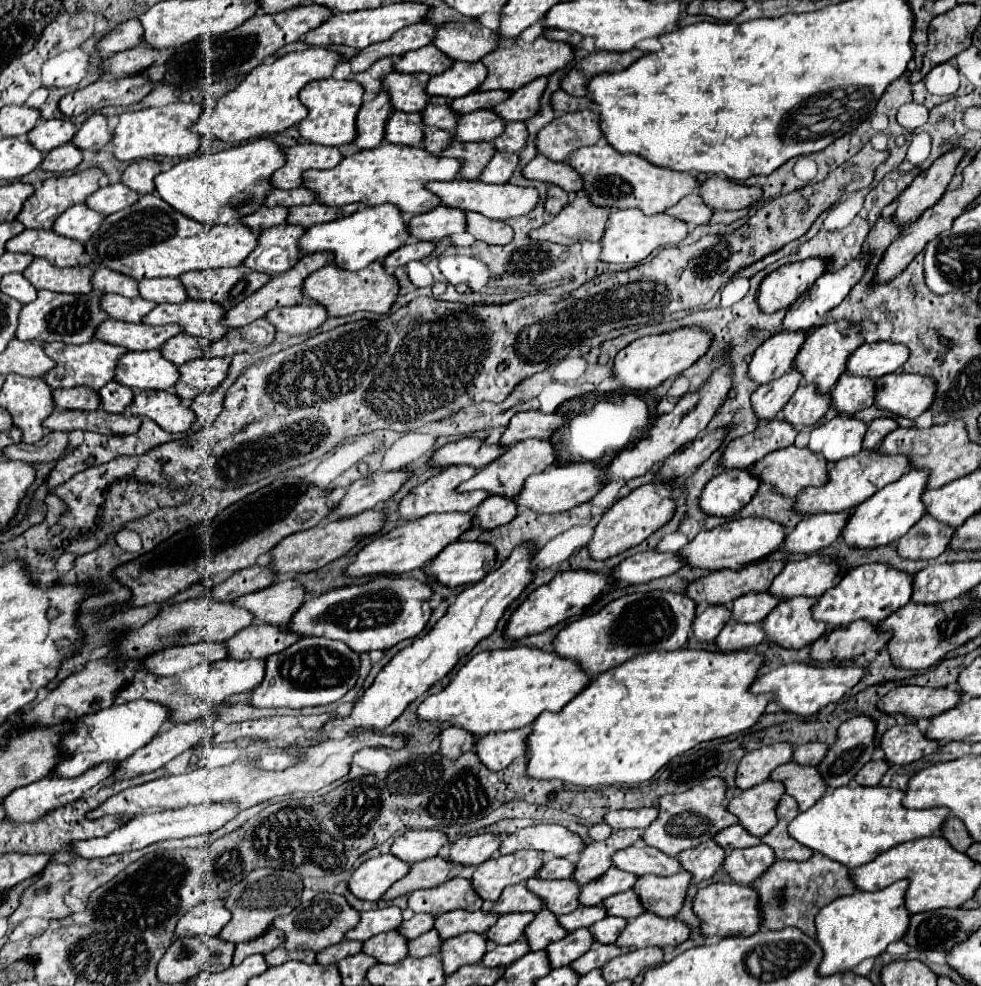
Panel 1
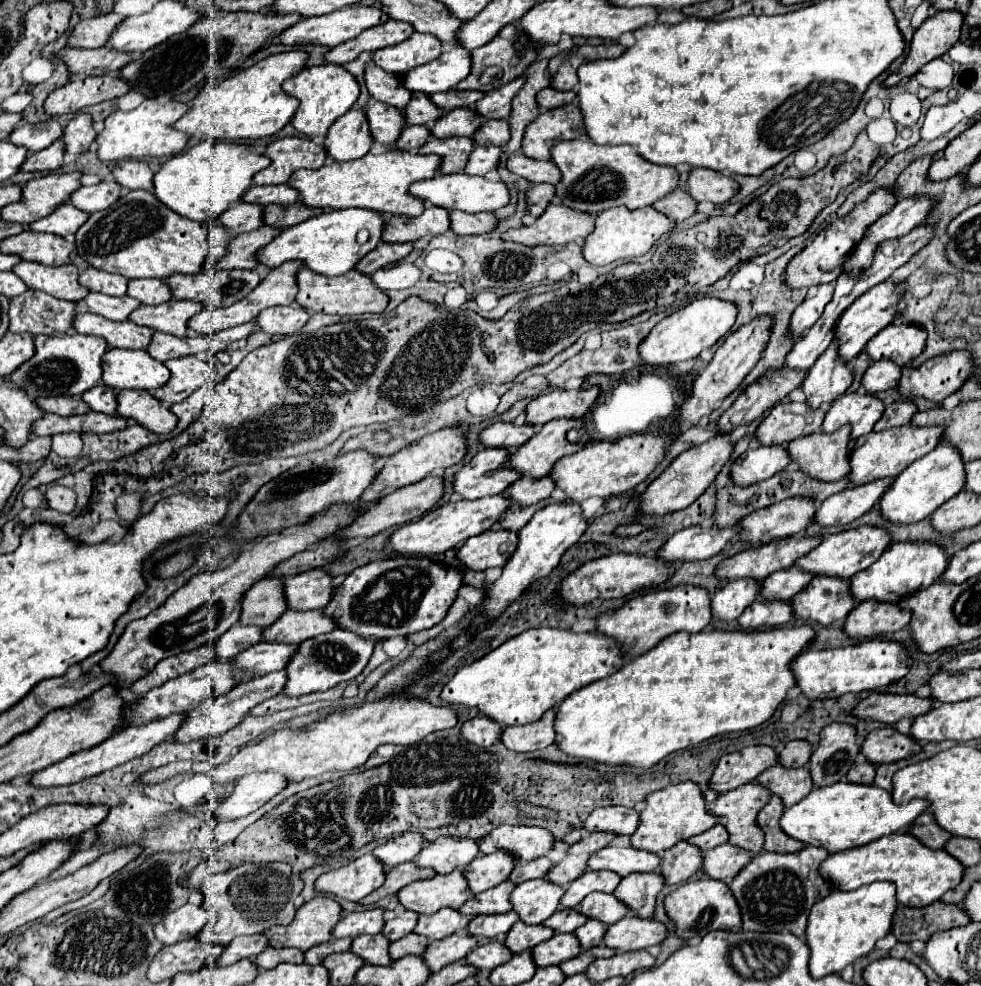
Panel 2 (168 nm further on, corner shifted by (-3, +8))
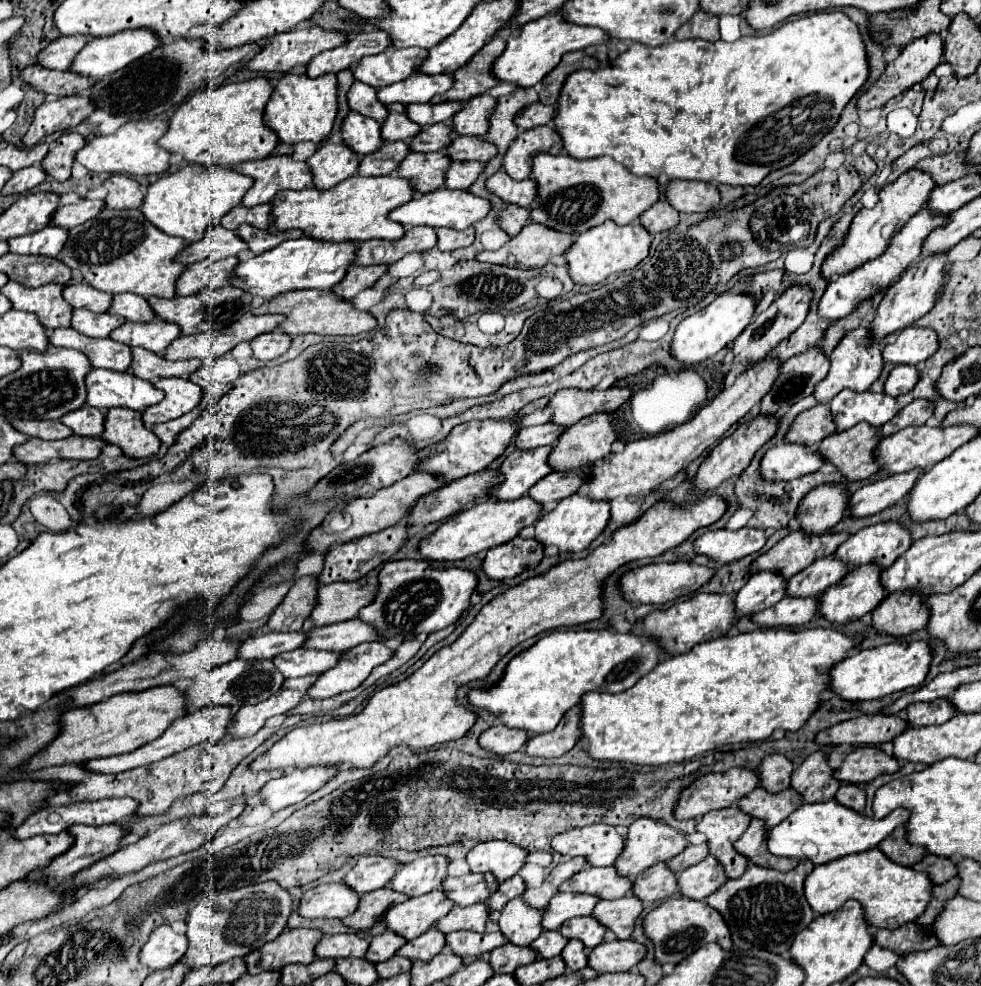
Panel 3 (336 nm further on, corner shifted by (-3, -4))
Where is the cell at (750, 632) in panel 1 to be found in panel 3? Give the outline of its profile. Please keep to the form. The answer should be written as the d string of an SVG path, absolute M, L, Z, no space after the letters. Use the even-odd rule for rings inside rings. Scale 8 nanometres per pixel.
M784 596L772 608L754 614L754 622L768 628L796 628L810 622L818 612L818 596L794 598Z

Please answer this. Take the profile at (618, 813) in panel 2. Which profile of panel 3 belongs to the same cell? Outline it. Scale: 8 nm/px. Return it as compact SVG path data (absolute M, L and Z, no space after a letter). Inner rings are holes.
M608 824L572 828L552 838L552 850L564 856L584 856L590 866L612 866L624 838Z

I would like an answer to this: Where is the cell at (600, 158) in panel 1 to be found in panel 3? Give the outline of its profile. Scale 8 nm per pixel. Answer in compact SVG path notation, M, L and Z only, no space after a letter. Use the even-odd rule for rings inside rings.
M536 154L532 160L532 174L530 178L538 184L538 194L536 200L532 202L530 208L530 220L538 222L546 228L552 228L556 232L568 232L568 234L582 234L590 230L592 226L602 224L604 220L614 220L616 224L624 226L634 220L638 220L640 212L652 206L652 202L658 200L658 184L654 178L646 176L634 176L628 168L618 164L616 160L602 156L596 160L572 160L566 154Z

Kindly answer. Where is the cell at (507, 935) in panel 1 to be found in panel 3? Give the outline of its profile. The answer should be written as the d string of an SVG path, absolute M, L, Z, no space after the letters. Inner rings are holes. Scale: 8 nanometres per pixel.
M450 932L446 934L446 946L456 956L480 956L484 952L490 952L498 946L504 946L508 940L500 936L500 932L494 934L478 934L478 932Z

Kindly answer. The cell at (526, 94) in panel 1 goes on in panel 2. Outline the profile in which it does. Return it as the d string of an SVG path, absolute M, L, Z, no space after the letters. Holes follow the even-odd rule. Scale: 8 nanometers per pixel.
M516 78L512 82L508 82L506 86L488 92L482 100L478 100L474 104L474 110L486 120L490 118L498 118L498 120L506 120L512 112L512 98L520 92L520 88L524 86L526 78Z

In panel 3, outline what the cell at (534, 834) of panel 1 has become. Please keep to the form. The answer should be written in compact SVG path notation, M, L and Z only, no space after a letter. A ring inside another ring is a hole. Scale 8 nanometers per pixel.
M494 840L476 844L466 854L466 862L470 866L470 872L476 874L492 872L498 882L504 882L510 876L518 874L518 870L524 866L526 856L528 852L524 848L514 846L506 840Z

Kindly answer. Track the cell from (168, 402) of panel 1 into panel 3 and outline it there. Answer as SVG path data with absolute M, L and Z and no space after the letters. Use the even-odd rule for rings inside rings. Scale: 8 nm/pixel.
M112 408L106 412L104 432L100 438L118 446L128 458L148 458L160 448L156 434L140 422L140 412L126 408Z

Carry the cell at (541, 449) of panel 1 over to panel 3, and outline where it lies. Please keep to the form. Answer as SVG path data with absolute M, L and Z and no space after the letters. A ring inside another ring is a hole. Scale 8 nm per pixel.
M600 412L566 428L550 456L554 470L572 470L604 460L610 454L610 446L618 440L612 420L614 414Z

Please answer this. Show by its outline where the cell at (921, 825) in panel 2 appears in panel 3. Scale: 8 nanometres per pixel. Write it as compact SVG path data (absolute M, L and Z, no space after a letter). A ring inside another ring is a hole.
M900 826L896 828L888 838L884 838L878 844L878 850L882 850L892 862L902 864L902 866L912 866L916 864L916 860L924 858L924 848L916 848L912 844L908 844L908 840L904 840L906 836L906 828Z

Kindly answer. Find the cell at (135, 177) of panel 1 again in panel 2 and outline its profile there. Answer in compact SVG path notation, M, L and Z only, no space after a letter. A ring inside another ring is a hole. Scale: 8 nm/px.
M124 160L118 162L112 170L116 182L128 190L150 190L152 192L152 176L154 172L144 160Z

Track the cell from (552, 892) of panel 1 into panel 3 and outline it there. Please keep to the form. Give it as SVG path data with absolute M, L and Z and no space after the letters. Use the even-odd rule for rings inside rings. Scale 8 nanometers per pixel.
M520 898L510 900L500 912L500 932L516 946L530 946L540 934L540 910L528 908Z

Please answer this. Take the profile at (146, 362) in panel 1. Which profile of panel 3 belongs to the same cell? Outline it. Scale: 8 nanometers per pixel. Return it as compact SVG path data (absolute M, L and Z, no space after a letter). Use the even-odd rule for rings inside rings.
M94 368L86 374L84 382L88 392L86 404L100 410L120 406L142 412L164 398L162 392L152 388L150 382L140 380L130 372L108 372Z

